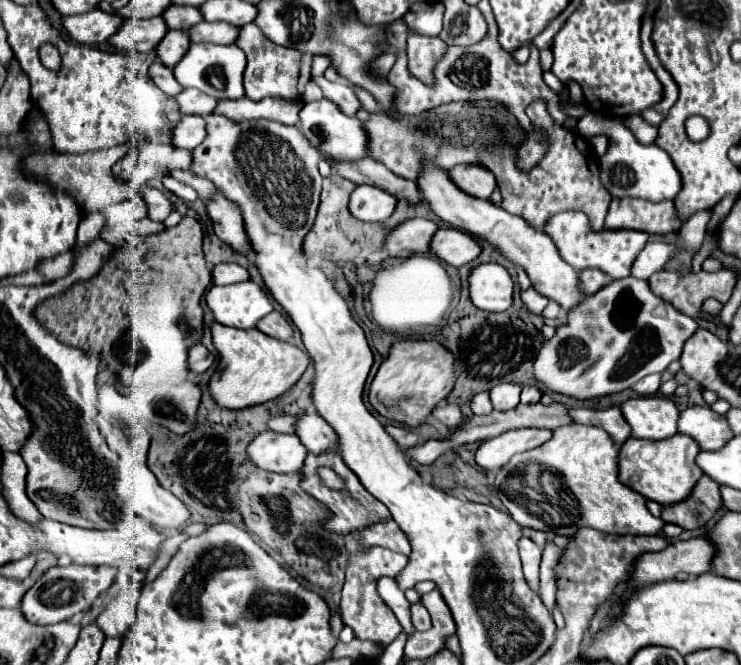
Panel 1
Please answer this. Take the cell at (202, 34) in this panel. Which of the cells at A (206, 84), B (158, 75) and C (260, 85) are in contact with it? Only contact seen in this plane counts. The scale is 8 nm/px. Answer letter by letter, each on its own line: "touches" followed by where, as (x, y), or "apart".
A: touches (213, 42)
B: apart
C: touches (237, 35)

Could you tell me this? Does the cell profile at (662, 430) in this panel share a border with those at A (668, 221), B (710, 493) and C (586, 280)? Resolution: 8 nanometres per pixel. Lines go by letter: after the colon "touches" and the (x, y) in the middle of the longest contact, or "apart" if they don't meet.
A: apart
B: apart
C: apart

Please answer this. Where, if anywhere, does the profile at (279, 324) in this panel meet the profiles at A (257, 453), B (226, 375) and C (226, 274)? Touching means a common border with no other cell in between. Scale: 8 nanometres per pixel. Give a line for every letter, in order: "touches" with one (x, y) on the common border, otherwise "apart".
A: apart
B: touches (272, 336)
C: apart

